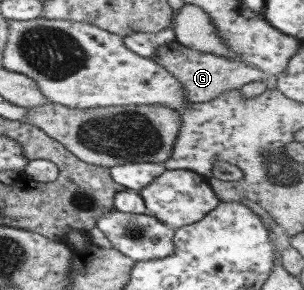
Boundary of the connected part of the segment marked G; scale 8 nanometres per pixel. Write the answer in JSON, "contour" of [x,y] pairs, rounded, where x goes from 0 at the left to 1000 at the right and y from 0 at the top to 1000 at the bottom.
{"contour":[[[559,141],[546,155],[513,162],[513,176],[493,190],[493,200],[586,276],[599,310],[605,310],[605,338],[632,355],[671,359],[691,341],[717,334],[737,314],[786,307],[813,286],[859,279],[875,269],[875,259],[849,234],[836,234],[789,207],[770,210],[770,203],[743,203],[743,197],[724,197],[724,190],[638,176],[579,141]]]}

